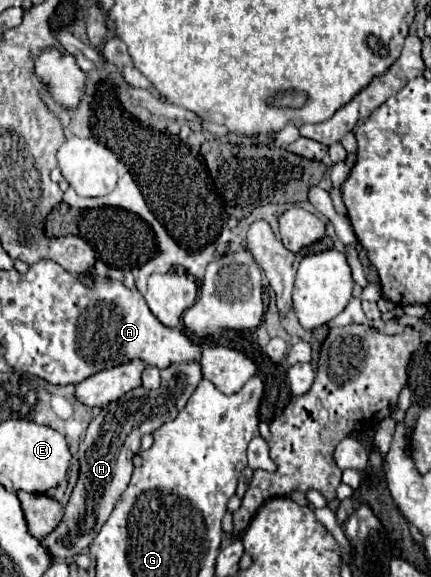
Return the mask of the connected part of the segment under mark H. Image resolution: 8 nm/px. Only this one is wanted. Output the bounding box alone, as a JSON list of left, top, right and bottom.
[42,363,202,559]

